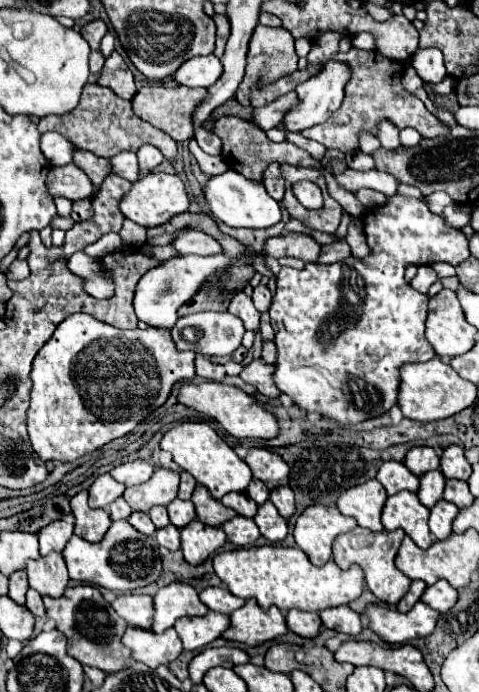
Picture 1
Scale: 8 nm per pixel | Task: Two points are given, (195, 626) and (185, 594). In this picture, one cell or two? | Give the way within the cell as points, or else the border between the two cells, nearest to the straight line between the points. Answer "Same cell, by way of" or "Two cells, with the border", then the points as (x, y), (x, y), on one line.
Two cells, with the border (174, 628), (176, 621), (178, 621), (180, 617), (203, 617), (206, 616), (206, 613), (208, 613), (209, 610)

